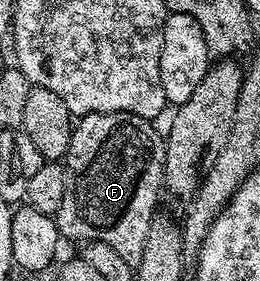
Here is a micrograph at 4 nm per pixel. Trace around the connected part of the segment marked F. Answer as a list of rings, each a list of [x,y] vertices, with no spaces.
[[[126,111],[115,113],[91,113],[76,120],[69,152],[65,154],[67,193],[63,193],[63,205],[55,216],[57,233],[62,240],[81,239],[111,245],[123,261],[138,264],[143,257],[147,233],[158,214],[157,194],[163,191],[165,178],[165,140],[153,128],[152,122]]]

